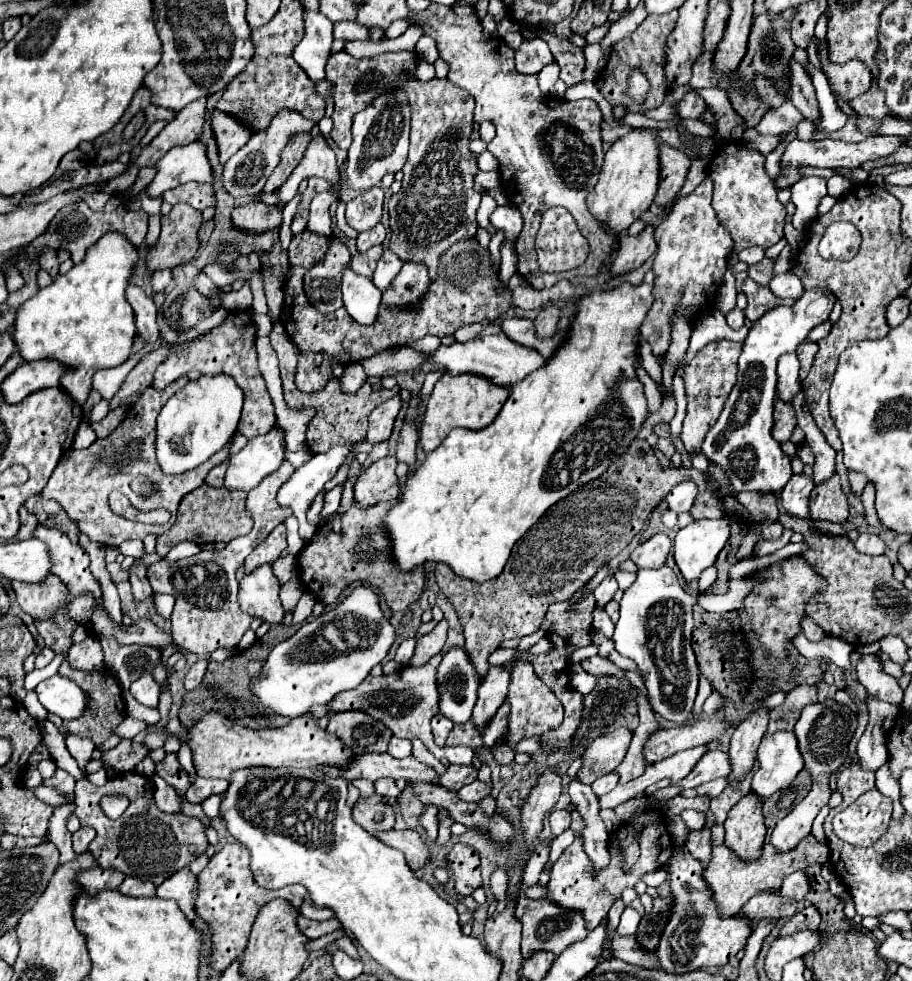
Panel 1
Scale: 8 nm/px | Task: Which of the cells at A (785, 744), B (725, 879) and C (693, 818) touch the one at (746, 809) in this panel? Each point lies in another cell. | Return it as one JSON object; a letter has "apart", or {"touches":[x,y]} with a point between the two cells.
{"A":{"touches":[758,794]},"B":{"touches":[739,855]},"C":"apart"}

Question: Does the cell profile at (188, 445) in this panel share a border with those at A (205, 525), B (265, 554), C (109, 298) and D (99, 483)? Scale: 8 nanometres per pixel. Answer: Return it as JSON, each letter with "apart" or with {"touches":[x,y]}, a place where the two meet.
{"A":"apart","B":"apart","C":"apart","D":{"touches":[156,434]}}

